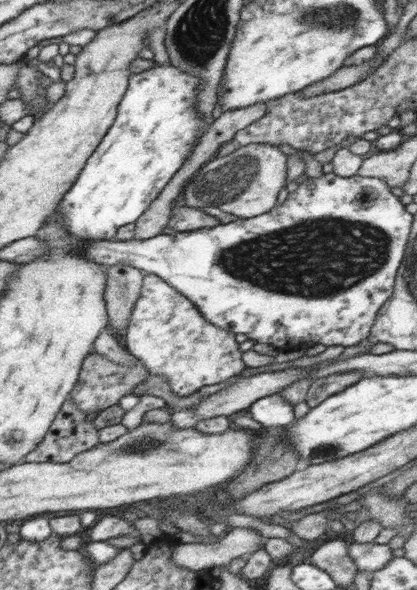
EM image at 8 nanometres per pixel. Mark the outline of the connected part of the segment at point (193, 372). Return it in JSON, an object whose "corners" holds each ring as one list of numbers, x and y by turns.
{"corners":[[144,273,138,298,121,335,121,344,145,366,149,374,164,376,176,396,188,396,201,386,224,382,246,368,234,336,234,333,210,324,193,302,164,280]]}

